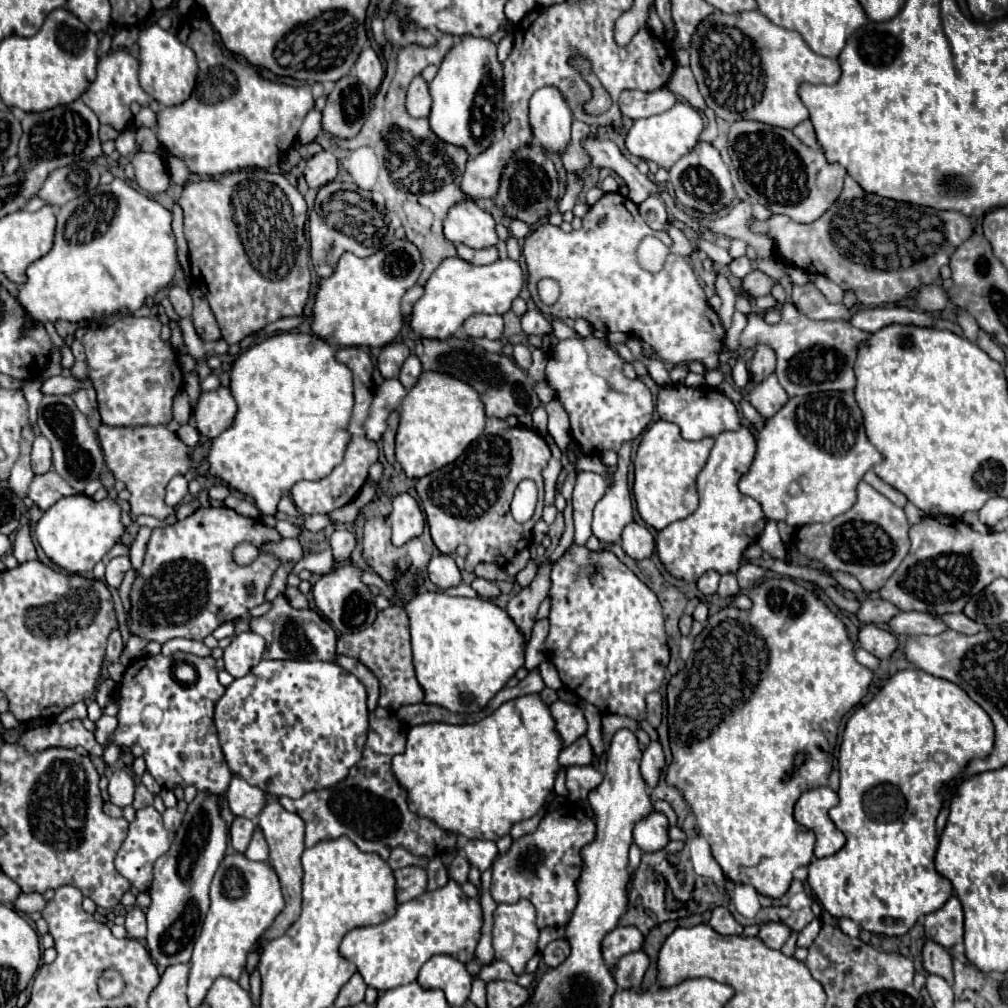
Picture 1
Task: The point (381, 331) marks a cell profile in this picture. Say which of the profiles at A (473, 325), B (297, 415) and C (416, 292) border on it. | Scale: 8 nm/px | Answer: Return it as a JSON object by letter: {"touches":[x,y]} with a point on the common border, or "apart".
{"A":"apart","B":{"touches":[324,340]},"C":{"touches":[401,299]}}

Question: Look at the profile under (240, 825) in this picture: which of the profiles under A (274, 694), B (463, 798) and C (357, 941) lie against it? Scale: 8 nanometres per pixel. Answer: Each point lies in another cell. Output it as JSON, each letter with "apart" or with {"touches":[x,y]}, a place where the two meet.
{"A":"apart","B":"apart","C":"apart"}

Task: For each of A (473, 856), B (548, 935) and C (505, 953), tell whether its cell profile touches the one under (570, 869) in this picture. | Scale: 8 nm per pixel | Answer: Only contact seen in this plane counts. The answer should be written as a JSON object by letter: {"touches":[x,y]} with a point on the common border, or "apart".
{"A":{"touches":[493,860]},"B":{"touches":[552,926]},"C":{"touches":[531,904]}}

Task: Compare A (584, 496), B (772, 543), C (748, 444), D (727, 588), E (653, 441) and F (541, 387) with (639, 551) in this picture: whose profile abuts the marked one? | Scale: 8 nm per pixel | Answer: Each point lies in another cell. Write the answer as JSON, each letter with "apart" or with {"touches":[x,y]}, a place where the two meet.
{"A":"apart","B":"apart","C":{"touches":[654,540]},"D":"apart","E":{"touches":[648,527]},"F":"apart"}

